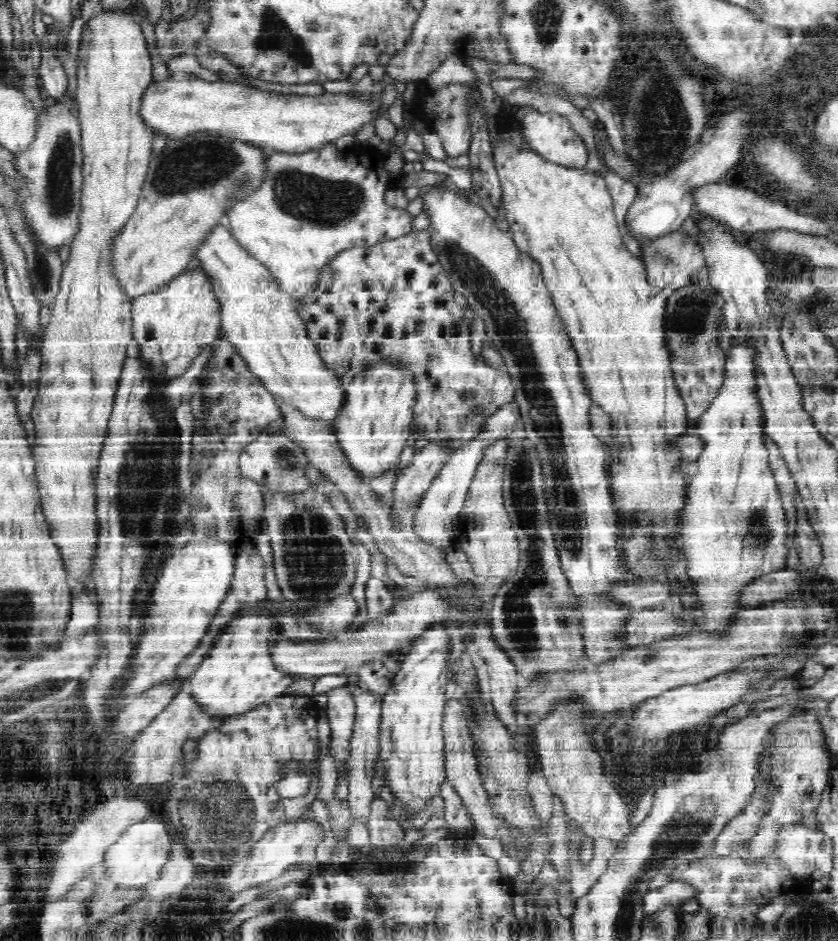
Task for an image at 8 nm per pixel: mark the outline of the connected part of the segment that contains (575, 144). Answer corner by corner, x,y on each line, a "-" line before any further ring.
532,112
520,123
520,133
530,138
530,147
538,151
544,158
552,162
565,163
566,166
584,166
588,158
588,150
581,137
570,127
569,121
554,112
540,114

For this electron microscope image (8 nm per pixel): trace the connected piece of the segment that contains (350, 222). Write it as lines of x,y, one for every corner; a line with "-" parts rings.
333,142
323,144
320,147
310,148
306,151
274,151
270,156
264,156
262,160
262,178
255,180
250,174
242,174
231,183
230,190
226,194
226,211
225,215
230,221
230,230
238,239
238,242
250,251
264,266
270,269
270,272
276,277
279,285
285,293
293,298
300,298
310,290
310,284
314,282
318,270
330,262
340,250
346,250
350,246
374,246
376,242
382,242
388,238
398,238
408,234
411,231
413,218
405,211
391,207
384,202
384,192
391,187
390,181
387,181
387,173
383,166
385,158
383,154
370,150
367,147
354,147
346,150
338,150

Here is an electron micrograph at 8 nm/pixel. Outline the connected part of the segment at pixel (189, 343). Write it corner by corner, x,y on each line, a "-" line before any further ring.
198,268
180,273
156,292
133,298
130,302
130,320
132,338
136,340
140,349
140,360
150,365
153,372
156,372
155,376
172,379
186,374
205,346
216,340
221,328
220,305
214,298
214,293
210,292
206,275

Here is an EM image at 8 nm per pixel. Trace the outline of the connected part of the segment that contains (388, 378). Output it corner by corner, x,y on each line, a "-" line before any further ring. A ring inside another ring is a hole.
377,366
358,376
348,374
339,381
343,398
342,406
332,418
335,440
350,469
370,482
392,469
407,446
411,407
414,406
414,381
410,373
391,369
391,366

